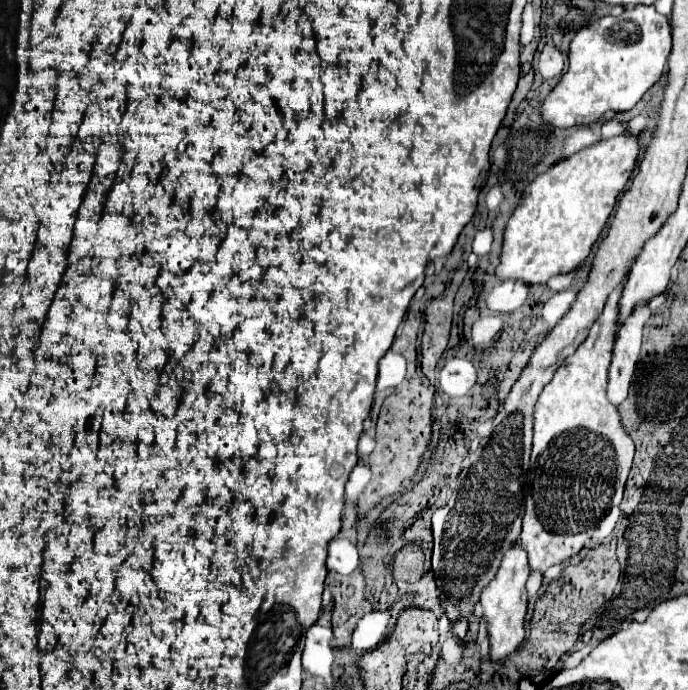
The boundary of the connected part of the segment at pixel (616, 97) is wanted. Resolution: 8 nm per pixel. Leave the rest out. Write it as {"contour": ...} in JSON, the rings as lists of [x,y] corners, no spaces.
{"contour":[[[636,6],[632,10],[630,32],[638,32],[638,42],[614,40],[610,28],[620,28],[620,24],[622,16],[606,16],[576,32],[570,44],[570,68],[542,102],[542,116],[546,122],[558,128],[592,124],[610,108],[614,112],[634,108],[644,92],[660,80],[672,46],[670,18],[658,14],[654,6]]]}

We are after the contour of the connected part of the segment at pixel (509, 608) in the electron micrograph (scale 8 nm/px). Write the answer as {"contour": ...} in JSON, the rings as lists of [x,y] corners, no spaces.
{"contour":[[[518,546],[510,548],[508,554],[504,554],[504,560],[498,568],[496,578],[488,584],[488,588],[480,596],[482,604],[482,618],[488,624],[488,636],[490,636],[490,658],[492,662],[500,662],[514,654],[524,638],[524,622],[526,622],[526,610],[528,610],[528,598],[526,598],[526,580],[528,580],[530,568],[526,560],[526,552]]]}

